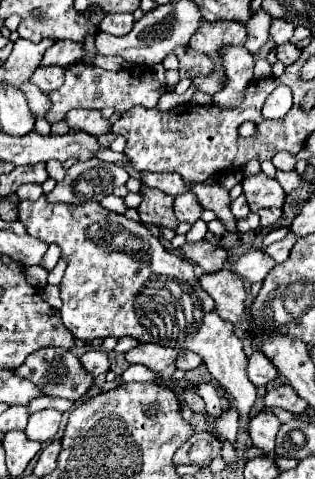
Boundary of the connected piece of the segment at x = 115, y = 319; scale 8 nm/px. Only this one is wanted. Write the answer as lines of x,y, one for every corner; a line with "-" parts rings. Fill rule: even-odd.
40,196
36,202
22,200
18,206
18,218
26,226
26,232
48,244
56,242
64,250
62,254
68,260
68,268
60,284
60,312
64,326
80,340
94,340
106,336
134,336
138,342
158,342
162,346
188,348
196,352
206,362
210,374
218,380
228,404
238,410
240,428
248,432
250,410
256,402
256,388
248,380
248,358
244,354
242,340
234,334
234,326
216,314
214,300
210,298
210,294
204,292
204,288
196,280
192,264
186,262
186,258
168,252
160,244
160,240
150,236
150,232
140,222
130,222
134,228
130,230
130,234
142,240
142,250
114,250
110,240
106,240
106,234
110,232
104,228
104,224
108,224
108,216
110,210
102,208
102,204
98,202
50,204
46,196
-
120,278
122,290
126,290
126,294
144,294
144,300
124,300
124,292
120,298
-
170,278
188,286
170,284
168,302
154,302
162,298
160,290
164,286
164,280

